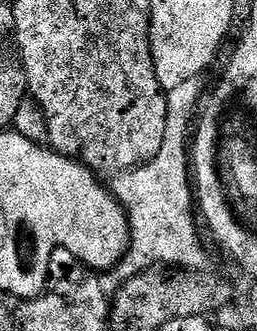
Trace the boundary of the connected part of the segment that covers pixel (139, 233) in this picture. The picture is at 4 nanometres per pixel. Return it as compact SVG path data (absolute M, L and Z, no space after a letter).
M202 78L185 81L185 85L177 85L177 89L166 92L167 120L165 121L165 141L161 145L161 153L148 163L122 171L110 180L109 190L127 213L133 232L133 251L147 265L170 265L176 269L203 269L208 266L207 251L203 248L203 239L199 236L197 221L197 199L193 194L193 167L189 162L189 140L193 135L193 124L197 119L195 106L203 95Z

